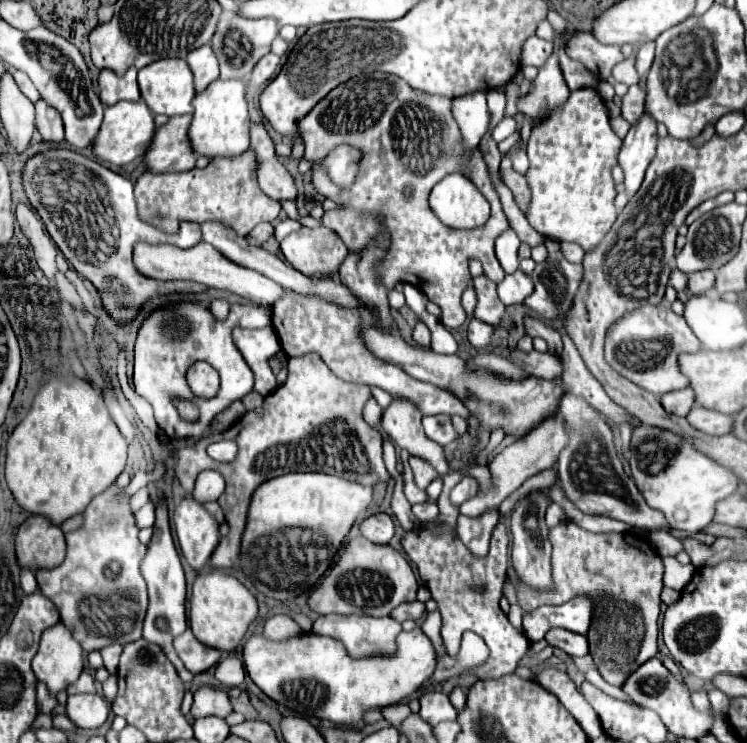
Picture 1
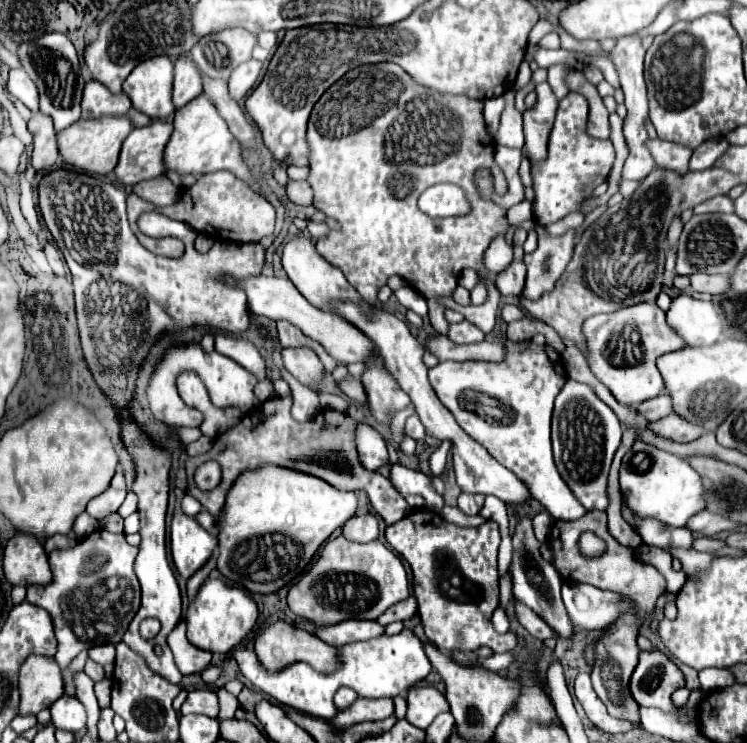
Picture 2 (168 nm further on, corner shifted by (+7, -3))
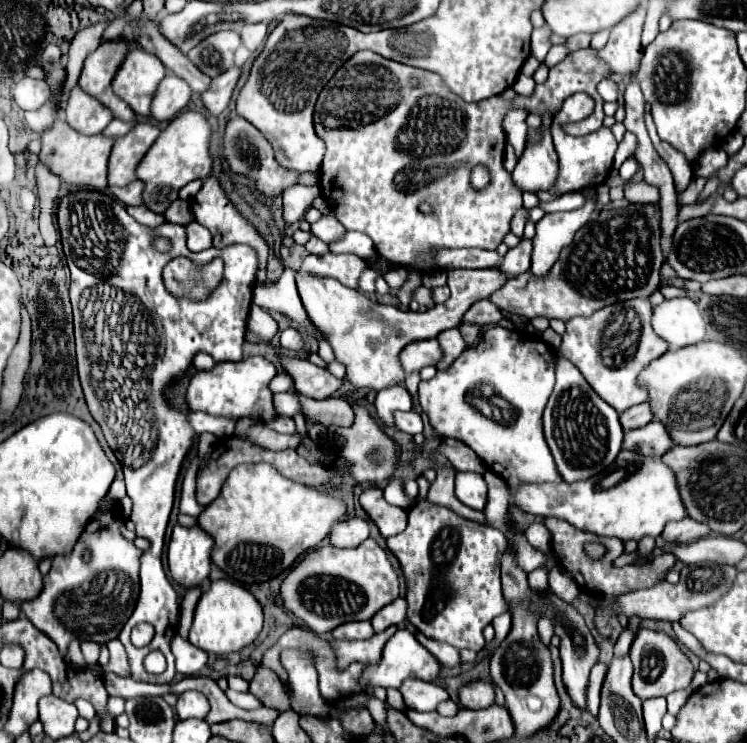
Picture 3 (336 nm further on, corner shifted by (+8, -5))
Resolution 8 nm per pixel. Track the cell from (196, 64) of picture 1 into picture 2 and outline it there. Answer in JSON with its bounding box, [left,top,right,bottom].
[172,57,204,107]

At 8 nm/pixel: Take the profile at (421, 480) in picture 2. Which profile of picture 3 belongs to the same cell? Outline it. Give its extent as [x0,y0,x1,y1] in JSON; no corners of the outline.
[383,479,413,509]

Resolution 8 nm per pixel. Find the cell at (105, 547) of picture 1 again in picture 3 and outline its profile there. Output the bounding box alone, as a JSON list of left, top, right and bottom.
[21,511,141,655]

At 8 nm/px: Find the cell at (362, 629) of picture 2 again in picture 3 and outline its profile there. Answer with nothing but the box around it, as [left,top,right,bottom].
[331,621,373,639]

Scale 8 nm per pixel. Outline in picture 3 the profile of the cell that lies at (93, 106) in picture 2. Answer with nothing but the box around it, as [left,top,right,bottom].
[65,87,113,135]

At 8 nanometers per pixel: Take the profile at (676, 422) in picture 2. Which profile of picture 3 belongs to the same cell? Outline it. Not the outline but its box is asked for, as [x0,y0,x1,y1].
[623,421,675,457]

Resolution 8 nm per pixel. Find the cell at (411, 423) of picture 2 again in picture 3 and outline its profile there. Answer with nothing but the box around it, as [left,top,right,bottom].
[395,411,423,435]

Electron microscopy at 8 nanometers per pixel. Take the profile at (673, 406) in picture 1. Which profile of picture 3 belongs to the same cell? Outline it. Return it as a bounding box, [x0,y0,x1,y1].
[619,403,653,429]

